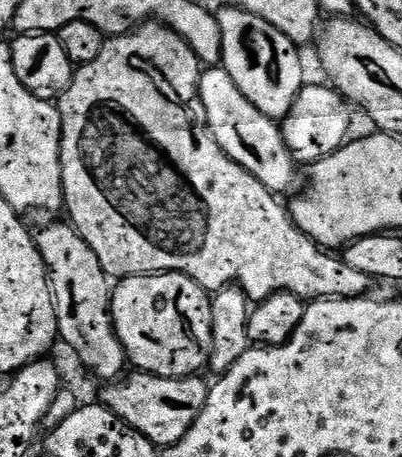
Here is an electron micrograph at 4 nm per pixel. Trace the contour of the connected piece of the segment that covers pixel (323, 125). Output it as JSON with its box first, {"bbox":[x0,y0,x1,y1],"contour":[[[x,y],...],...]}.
{"bbox":[279,84,353,167],"contour":[[[305,84],[288,114],[279,122],[280,134],[284,136],[286,147],[292,152],[292,157],[305,167],[317,165],[322,159],[334,155],[350,140],[348,132],[352,129],[353,110],[337,89],[332,88],[331,84],[323,84]]]}

